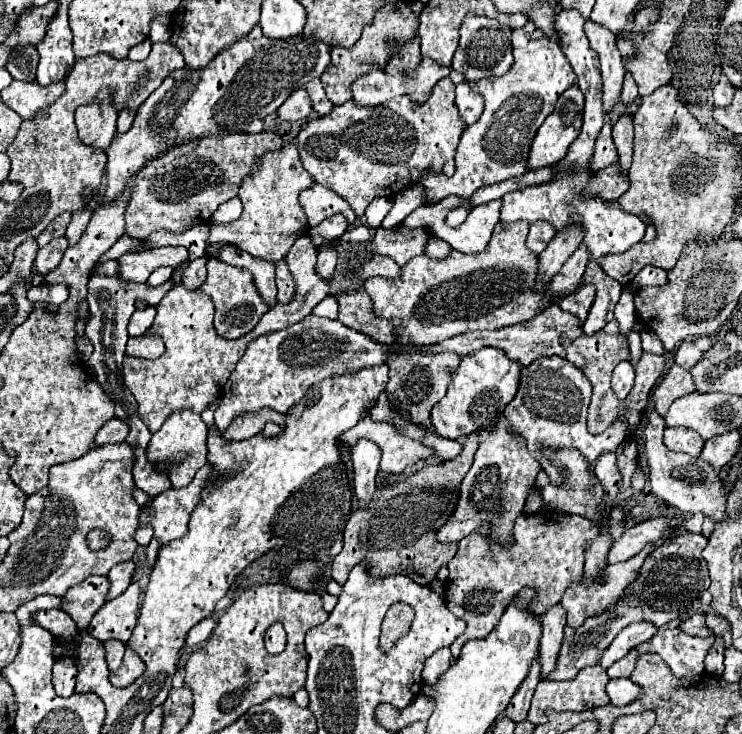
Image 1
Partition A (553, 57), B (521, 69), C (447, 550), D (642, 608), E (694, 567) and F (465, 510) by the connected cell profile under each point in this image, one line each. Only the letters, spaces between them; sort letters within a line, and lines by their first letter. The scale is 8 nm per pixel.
A B
C
D E
F

